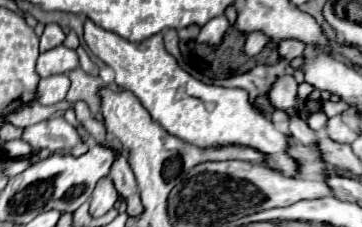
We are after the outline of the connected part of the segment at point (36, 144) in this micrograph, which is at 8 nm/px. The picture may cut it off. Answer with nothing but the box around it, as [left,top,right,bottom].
[21,117,91,157]

